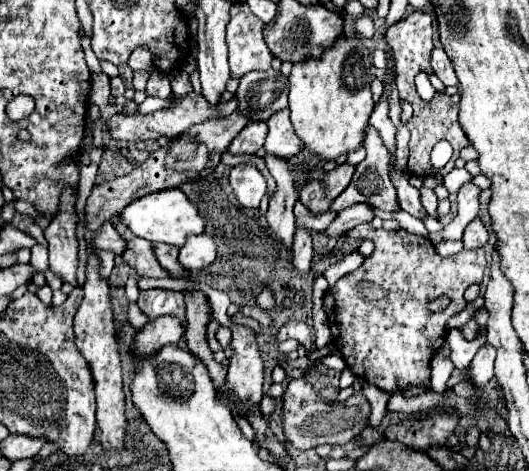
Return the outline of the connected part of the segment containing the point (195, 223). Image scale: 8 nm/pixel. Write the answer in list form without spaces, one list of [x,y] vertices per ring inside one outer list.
[[[180,188],[154,192],[148,196],[142,196],[140,200],[134,200],[128,204],[122,212],[122,222],[140,238],[146,238],[150,242],[164,242],[172,246],[182,246],[190,234],[202,234],[204,232],[204,218],[200,216],[198,208],[188,200],[188,196]]]

